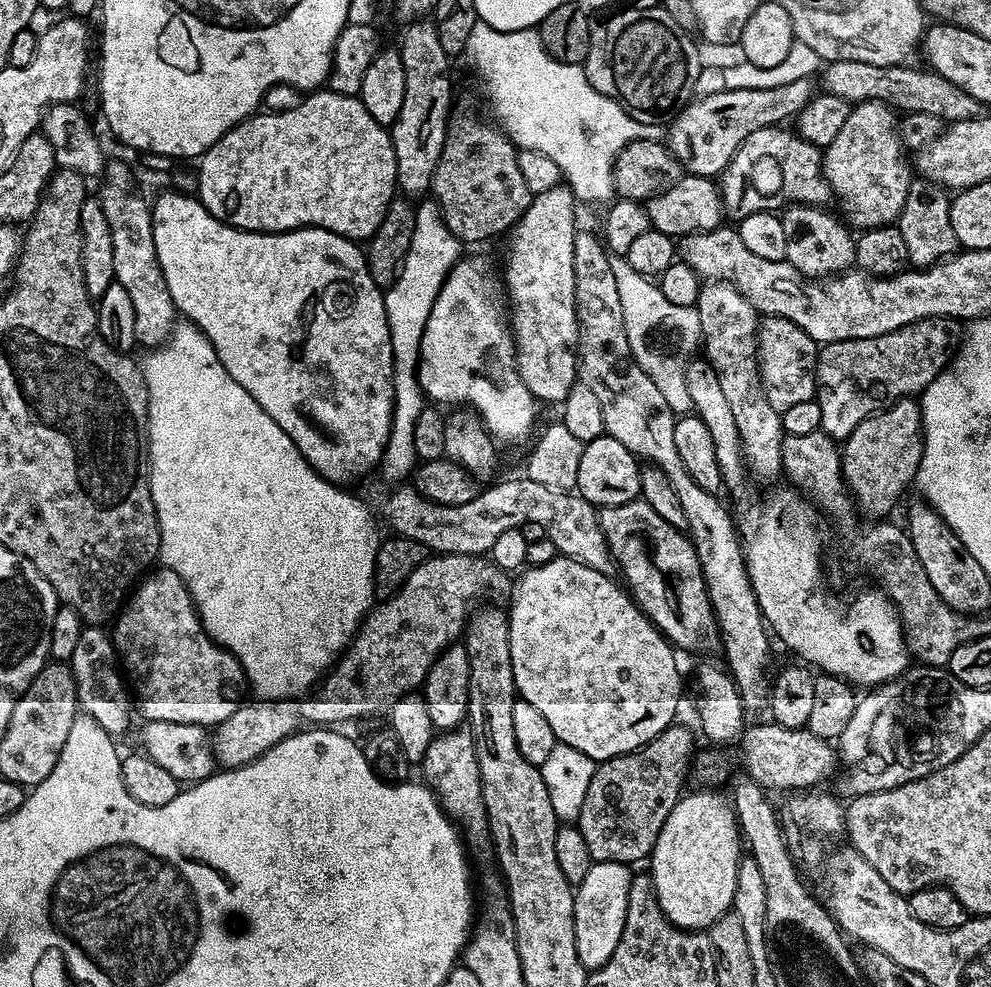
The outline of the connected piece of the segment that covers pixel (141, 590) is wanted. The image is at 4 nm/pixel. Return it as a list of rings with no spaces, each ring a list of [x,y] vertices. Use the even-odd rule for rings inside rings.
[[[157,567],[135,585],[134,591],[115,617],[115,624],[116,651],[122,661],[123,671],[134,689],[139,711],[140,708],[144,711],[145,721],[161,720],[215,726],[226,722],[226,718],[230,718],[230,714],[234,714],[234,710],[238,710],[245,703],[246,677],[242,666],[209,636],[196,614],[196,604],[188,593],[187,586],[169,568]]]

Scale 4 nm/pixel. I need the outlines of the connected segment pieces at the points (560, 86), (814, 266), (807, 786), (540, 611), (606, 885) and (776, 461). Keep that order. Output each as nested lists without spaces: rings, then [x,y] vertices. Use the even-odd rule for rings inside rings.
[[[477,22],[474,30],[470,30],[467,56],[484,83],[484,92],[488,95],[489,106],[492,107],[491,115],[500,131],[517,149],[538,150],[546,154],[546,158],[558,162],[561,177],[576,195],[577,201],[589,200],[592,204],[598,203],[599,200],[611,201],[614,196],[612,167],[616,155],[635,140],[661,139],[662,128],[660,132],[659,123],[639,124],[634,118],[630,118],[630,114],[617,100],[606,98],[606,94],[598,94],[598,90],[590,86],[581,65],[563,64],[552,59],[542,46],[540,33],[536,28],[503,32],[494,30],[483,22]]]
[[[789,204],[780,216],[782,231],[786,233],[784,259],[804,276],[827,278],[849,271],[856,263],[856,242],[849,225],[824,211],[828,210],[811,204]]]
[[[775,722],[745,727],[739,741],[740,756],[744,759],[746,776],[764,790],[792,788],[788,790],[812,790],[835,768],[838,756],[827,740],[810,734],[807,727],[786,728]]]
[[[557,554],[550,562],[525,567],[515,577],[510,588],[512,609],[508,608],[506,612],[510,630],[510,658],[514,666],[514,682],[519,699],[530,702],[530,706],[534,706],[534,710],[538,710],[538,714],[542,714],[542,718],[550,722],[550,730],[554,730],[559,743],[574,746],[574,750],[582,750],[582,754],[586,754],[591,760],[597,762],[609,760],[627,752],[635,752],[636,749],[649,744],[655,736],[660,732],[665,732],[677,719],[676,707],[680,704],[680,672],[676,669],[675,654],[677,653],[673,645],[669,643],[664,633],[641,612],[639,604],[632,599],[631,595],[623,587],[620,589],[615,584],[616,582],[613,577],[603,576],[598,570],[582,562]]]
[[[598,860],[575,889],[574,950],[578,950],[578,962],[582,962],[585,970],[601,968],[614,954],[618,938],[622,938],[622,926],[626,926],[626,902],[633,875],[627,864]]]
[[[708,282],[701,287],[695,309],[700,319],[702,350],[718,374],[726,402],[734,413],[734,426],[738,426],[745,465],[760,476],[779,477],[786,433],[781,413],[770,406],[770,398],[764,393],[764,379],[760,376],[761,313],[736,285],[719,282]]]

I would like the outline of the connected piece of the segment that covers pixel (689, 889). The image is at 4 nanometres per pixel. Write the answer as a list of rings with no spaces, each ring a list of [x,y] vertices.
[[[716,790],[700,791],[704,792],[689,791],[681,795],[674,810],[670,810],[670,818],[666,818],[650,857],[652,885],[666,918],[672,924],[689,930],[707,930],[723,912],[731,909],[742,855],[742,833],[737,827],[733,805],[712,792]]]

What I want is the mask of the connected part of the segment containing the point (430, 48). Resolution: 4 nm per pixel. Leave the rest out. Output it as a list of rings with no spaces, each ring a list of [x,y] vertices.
[[[421,18],[411,21],[405,28],[408,29],[398,43],[398,51],[402,70],[406,70],[406,94],[402,98],[402,110],[398,110],[398,118],[390,126],[390,135],[396,159],[397,189],[405,197],[420,198],[429,191],[434,166],[438,166],[442,154],[448,117],[454,104],[452,76],[448,73],[450,58],[446,50],[442,50],[442,42],[438,42],[435,23]]]

